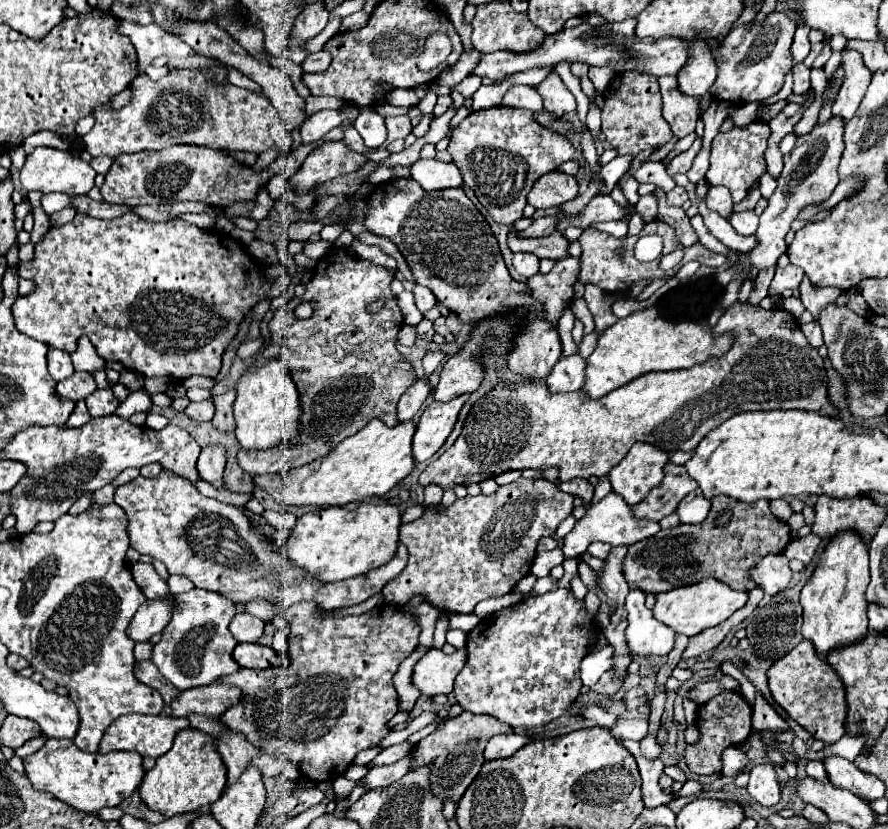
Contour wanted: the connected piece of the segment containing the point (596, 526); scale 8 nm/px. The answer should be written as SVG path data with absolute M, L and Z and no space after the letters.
M610 492L610 494L606 494L600 502L594 502L594 504L588 504L588 506L586 506L584 518L580 518L580 520L576 522L574 530L564 536L564 548L562 548L562 552L564 552L564 558L580 556L580 554L586 552L586 548L588 548L590 542L594 542L594 540L608 542L608 544L612 544L612 546L636 544L636 542L640 542L640 540L644 540L644 538L654 536L658 530L660 530L658 522L632 518L630 508L626 506L624 498L620 498L620 494L616 494L616 492Z

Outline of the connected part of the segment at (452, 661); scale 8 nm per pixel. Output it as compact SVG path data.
M430 648L414 666L414 688L422 696L450 694L456 674L466 664L466 650L456 650L454 654L444 654L438 648Z

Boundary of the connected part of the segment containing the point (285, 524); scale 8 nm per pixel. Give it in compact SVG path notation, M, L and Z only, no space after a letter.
M266 510L262 516L266 518L266 522L270 522L274 528L278 528L278 532L280 532L282 536L288 536L290 530L292 530L294 524L296 524L296 516L290 514L290 512L274 512L274 510Z

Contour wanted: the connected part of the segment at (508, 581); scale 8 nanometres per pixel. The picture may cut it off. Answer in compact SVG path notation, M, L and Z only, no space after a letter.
M518 478L516 482L498 486L498 490L490 496L466 496L456 500L450 508L428 506L418 520L400 526L400 542L408 548L408 564L394 580L384 586L382 594L386 602L394 602L396 606L406 604L410 596L420 594L440 612L466 610L460 614L470 614L478 602L508 594L516 582L530 572L538 540L542 536L554 536L558 524L570 516L572 508L574 496L564 494L558 490L558 486L554 486L554 482L546 478Z

